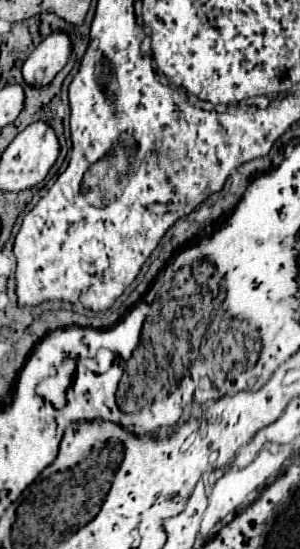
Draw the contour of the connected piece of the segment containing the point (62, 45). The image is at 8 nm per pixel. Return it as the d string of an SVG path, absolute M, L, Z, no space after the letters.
M52 32L44 38L22 66L22 78L32 88L42 88L64 68L70 58L70 40L64 32Z

